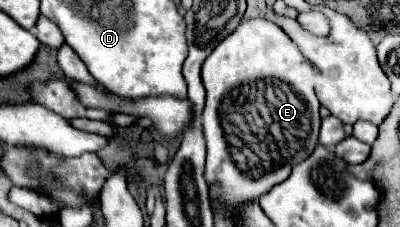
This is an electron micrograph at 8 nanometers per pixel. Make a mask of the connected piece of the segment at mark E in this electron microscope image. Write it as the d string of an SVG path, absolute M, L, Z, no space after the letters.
M252 18L252 20L244 20L238 24L238 28L226 36L214 50L212 54L206 58L206 62L202 64L202 82L206 86L206 108L202 112L202 132L204 132L204 140L206 140L206 150L208 150L208 156L206 156L206 180L210 186L216 186L214 188L214 196L218 198L220 204L226 204L226 210L232 210L232 208L240 208L242 204L250 202L250 200L256 200L260 198L264 192L268 192L272 186L284 182L288 176L290 176L290 170L294 164L306 160L306 156L314 150L314 146L318 144L318 130L320 130L320 102L316 98L316 92L314 92L314 78L318 76L318 68L314 68L304 56L302 52L298 50L298 46L290 40L290 36L274 22L266 20L266 18Z

